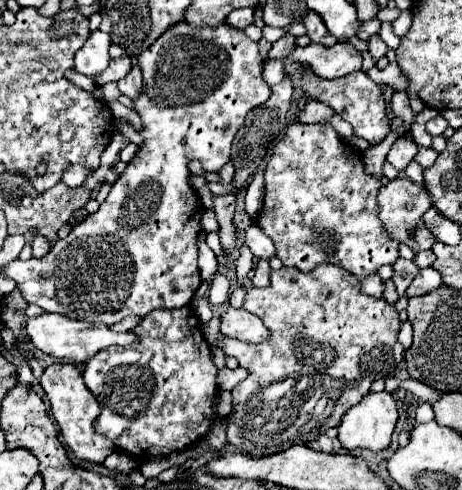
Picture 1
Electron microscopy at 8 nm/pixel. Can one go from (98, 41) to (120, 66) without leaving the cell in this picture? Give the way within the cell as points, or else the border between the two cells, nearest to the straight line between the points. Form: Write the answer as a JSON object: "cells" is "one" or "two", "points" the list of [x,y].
{"cells":"two","points":[[95,83],[97,76],[99,76],[99,74],[102,74],[109,67],[110,59]]}

